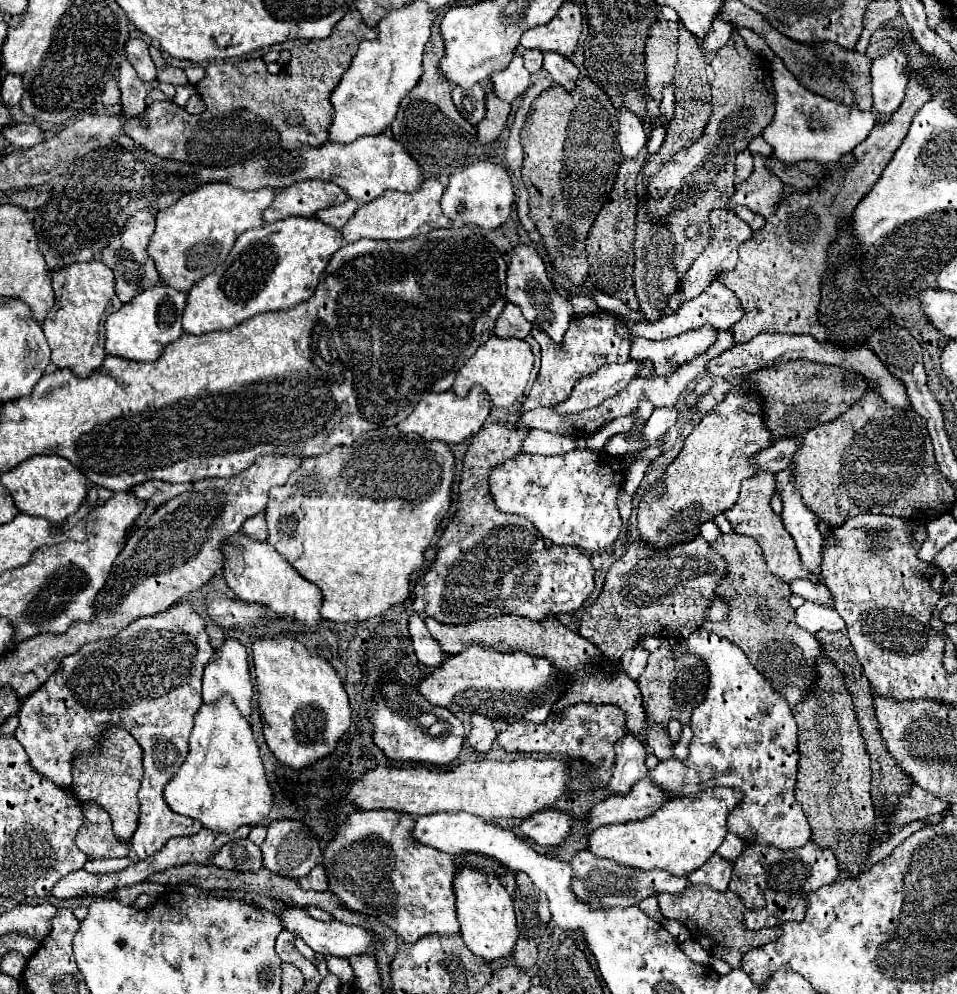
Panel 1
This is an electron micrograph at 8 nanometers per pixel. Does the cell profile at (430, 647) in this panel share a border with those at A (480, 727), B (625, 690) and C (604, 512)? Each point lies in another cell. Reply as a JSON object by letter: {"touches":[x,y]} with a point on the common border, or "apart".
{"A":"apart","B":{"touches":[433,637]},"C":"apart"}

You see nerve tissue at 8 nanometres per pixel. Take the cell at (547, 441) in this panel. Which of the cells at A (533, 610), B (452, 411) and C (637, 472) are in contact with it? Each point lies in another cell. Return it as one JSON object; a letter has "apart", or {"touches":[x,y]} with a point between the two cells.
{"A":{"touches":[523,440]},"B":"apart","C":"apart"}

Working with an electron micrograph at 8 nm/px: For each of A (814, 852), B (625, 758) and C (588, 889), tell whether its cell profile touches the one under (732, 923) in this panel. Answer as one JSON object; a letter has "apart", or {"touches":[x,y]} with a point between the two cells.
{"A":{"touches":[744,913]},"B":"apart","C":{"touches":[674,893]}}

